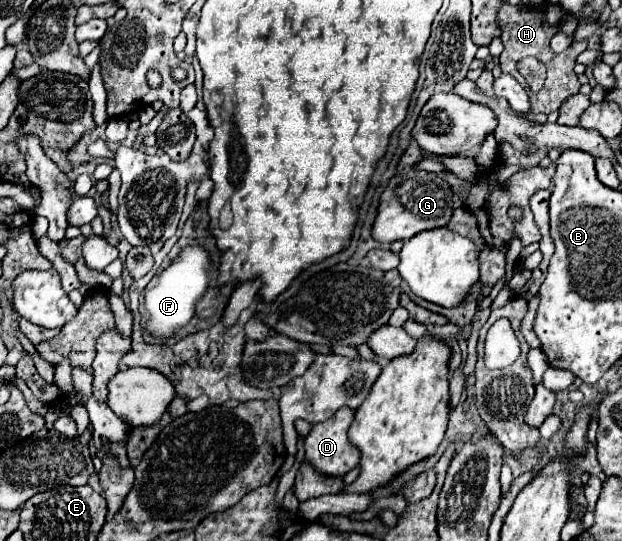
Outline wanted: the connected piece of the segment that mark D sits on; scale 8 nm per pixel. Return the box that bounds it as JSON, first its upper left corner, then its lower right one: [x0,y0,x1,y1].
[305,407,361,475]

